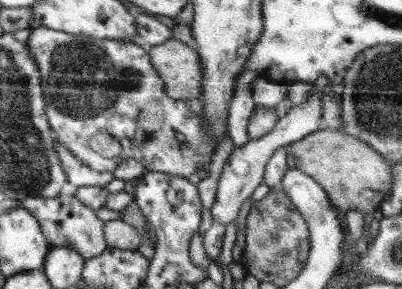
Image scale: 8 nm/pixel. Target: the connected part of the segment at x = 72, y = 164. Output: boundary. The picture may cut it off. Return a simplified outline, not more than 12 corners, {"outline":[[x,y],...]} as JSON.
{"outline":[[53,135],[67,180],[76,187],[103,186],[112,172],[97,172],[83,164]]}

